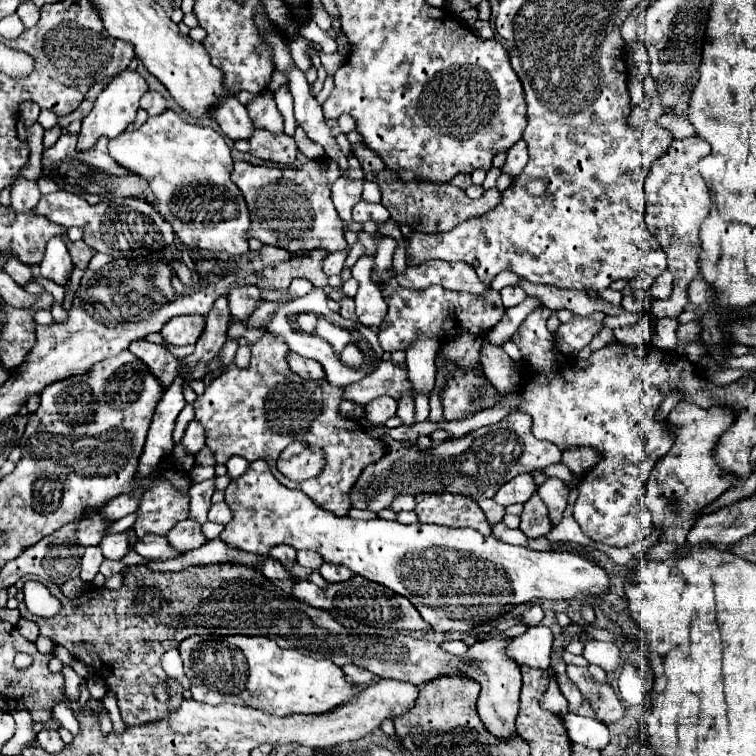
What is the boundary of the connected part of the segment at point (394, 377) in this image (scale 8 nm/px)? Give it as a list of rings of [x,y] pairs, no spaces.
[[[380,362],[380,366],[370,376],[362,378],[358,384],[342,388],[342,400],[366,406],[374,400],[374,396],[388,394],[392,398],[398,398],[404,392],[412,392],[408,370],[394,362]]]

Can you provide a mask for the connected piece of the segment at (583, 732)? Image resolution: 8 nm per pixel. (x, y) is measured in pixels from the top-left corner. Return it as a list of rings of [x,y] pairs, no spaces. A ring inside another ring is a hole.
[[[566,714],[564,716],[566,728],[568,728],[568,736],[572,742],[582,744],[590,750],[604,750],[610,742],[608,736],[608,728],[602,722],[596,722],[592,718],[584,718],[578,714]]]

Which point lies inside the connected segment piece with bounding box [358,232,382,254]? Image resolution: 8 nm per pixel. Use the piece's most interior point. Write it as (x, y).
(369, 242)

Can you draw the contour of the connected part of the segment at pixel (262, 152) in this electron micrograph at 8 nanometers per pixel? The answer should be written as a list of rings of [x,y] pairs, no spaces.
[[[254,130],[254,136],[250,140],[250,154],[260,160],[270,160],[270,162],[290,166],[296,160],[298,150],[296,150],[294,138],[286,134]]]

